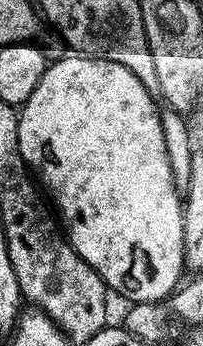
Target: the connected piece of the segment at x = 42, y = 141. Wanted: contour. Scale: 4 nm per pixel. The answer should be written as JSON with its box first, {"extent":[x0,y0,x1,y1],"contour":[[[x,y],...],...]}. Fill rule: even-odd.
{"extent":[17,56,185,303],"contour":[[[64,56],[57,61],[50,61],[43,72],[43,80],[35,84],[33,97],[27,99],[20,107],[17,123],[19,124],[19,152],[25,156],[30,171],[39,179],[40,185],[47,191],[48,197],[53,197],[52,205],[67,231],[67,237],[73,250],[95,268],[95,272],[106,284],[111,284],[112,293],[121,293],[129,298],[130,303],[140,300],[159,302],[169,297],[178,289],[182,281],[181,274],[185,270],[183,260],[183,198],[179,193],[177,181],[173,178],[171,160],[167,152],[167,140],[163,136],[161,110],[154,91],[149,90],[135,72],[123,68],[123,64],[115,64],[102,58],[86,58],[84,56]]]}

